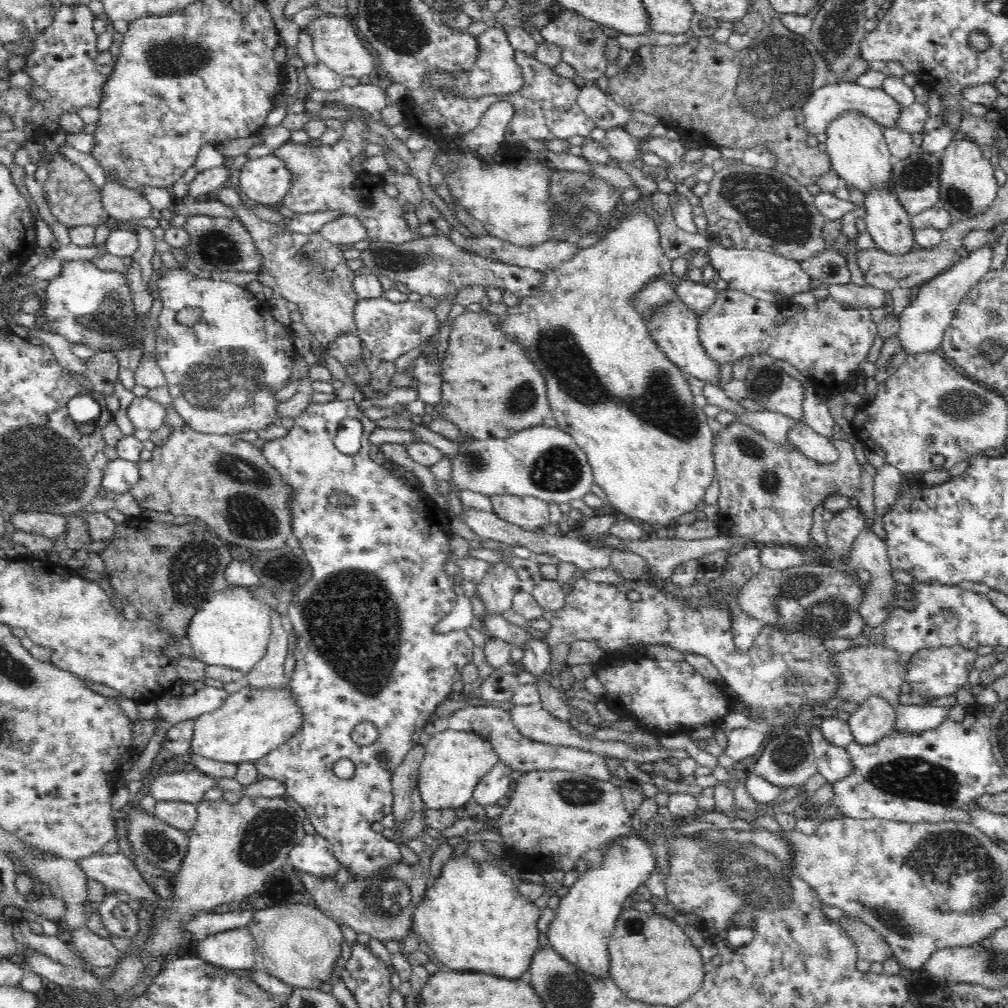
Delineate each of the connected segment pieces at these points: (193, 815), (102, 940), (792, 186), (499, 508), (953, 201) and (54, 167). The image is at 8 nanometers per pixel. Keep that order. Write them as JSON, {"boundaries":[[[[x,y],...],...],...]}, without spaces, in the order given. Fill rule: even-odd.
{"boundaries":[[[[157,802],[154,815],[162,822],[185,832],[194,830],[199,820],[197,806],[190,802]]],[[[86,923],[72,929],[70,933],[70,942],[74,944],[76,952],[80,952],[86,963],[108,967],[114,967],[118,963],[120,951],[114,947],[109,937],[94,934]]],[[[735,162],[715,172],[709,182],[709,190],[701,196],[697,209],[706,216],[708,224],[705,230],[709,239],[732,248],[760,249],[798,263],[826,248],[822,236],[825,220],[814,205],[814,196],[795,178],[778,169],[768,170]]],[[[490,496],[493,512],[502,520],[519,525],[522,530],[535,531],[550,520],[547,502],[534,496]]],[[[953,138],[939,157],[939,202],[950,211],[953,220],[962,220],[983,213],[994,202],[999,185],[994,177],[994,168],[982,155],[982,150],[967,139]]],[[[54,153],[46,167],[48,178],[42,184],[43,196],[51,209],[52,215],[60,224],[68,227],[82,225],[98,227],[107,222],[109,214],[101,202],[100,190],[92,182],[92,178],[76,162],[68,160],[64,154]]]]}

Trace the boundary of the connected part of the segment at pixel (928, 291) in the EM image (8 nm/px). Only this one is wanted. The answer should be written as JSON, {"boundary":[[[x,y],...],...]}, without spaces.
{"boundary":[[[986,246],[986,248],[980,248],[969,253],[967,257],[962,258],[960,262],[936,276],[931,282],[917,288],[915,299],[898,315],[900,328],[896,338],[900,341],[900,347],[902,347],[906,357],[940,351],[943,335],[951,324],[955,308],[958,308],[960,302],[964,300],[968,290],[978,284],[978,280],[984,278],[991,271],[993,264],[992,248]]]}

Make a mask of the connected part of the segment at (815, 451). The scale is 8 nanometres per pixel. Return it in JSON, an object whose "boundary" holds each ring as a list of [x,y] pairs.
{"boundary":[[[804,422],[790,426],[787,437],[799,452],[818,463],[834,464],[839,460],[837,442],[818,434]]]}

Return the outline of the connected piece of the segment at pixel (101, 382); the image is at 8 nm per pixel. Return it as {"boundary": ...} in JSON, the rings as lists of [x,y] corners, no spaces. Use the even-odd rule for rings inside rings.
{"boundary":[[[110,351],[96,352],[86,364],[85,376],[90,379],[91,390],[102,395],[115,394],[115,382],[119,374],[119,360]]]}

